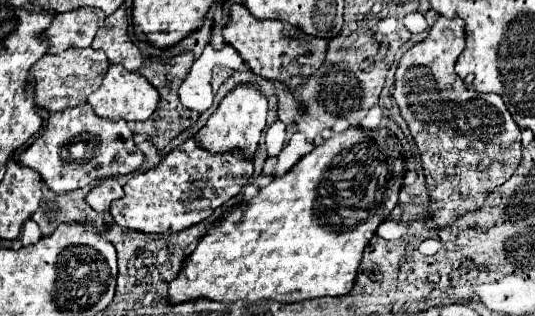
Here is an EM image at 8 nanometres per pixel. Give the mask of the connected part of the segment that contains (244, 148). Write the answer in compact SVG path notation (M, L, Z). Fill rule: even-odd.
M239 85L221 101L215 113L209 117L207 125L195 135L197 145L209 153L241 153L243 159L251 159L255 155L261 131L265 129L267 117L267 99L255 87Z

